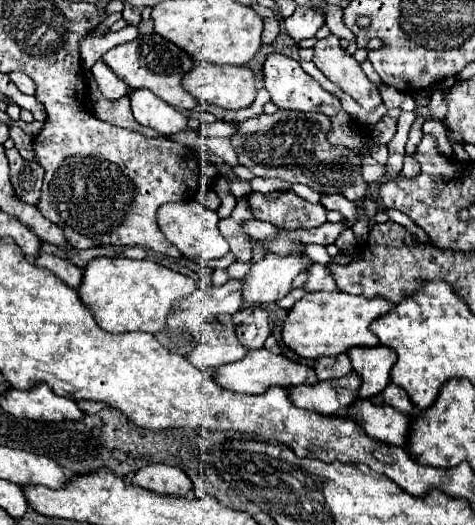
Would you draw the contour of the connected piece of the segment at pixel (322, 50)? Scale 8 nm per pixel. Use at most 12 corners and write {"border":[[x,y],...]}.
{"border":[[335,35],[315,43],[313,63],[365,111],[383,103]]}

